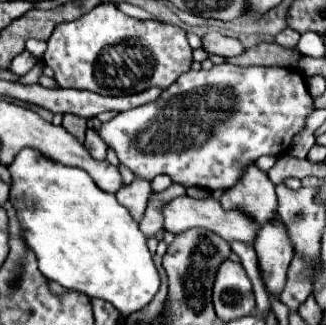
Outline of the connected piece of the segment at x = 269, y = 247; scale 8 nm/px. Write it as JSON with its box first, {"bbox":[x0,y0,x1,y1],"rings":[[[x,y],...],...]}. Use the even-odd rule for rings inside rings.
{"bbox":[255,223,293,295],"rings":[[[265,223],[255,241],[259,273],[269,295],[279,295],[285,287],[285,277],[289,263],[293,259],[291,239],[287,235],[287,227]]]}

